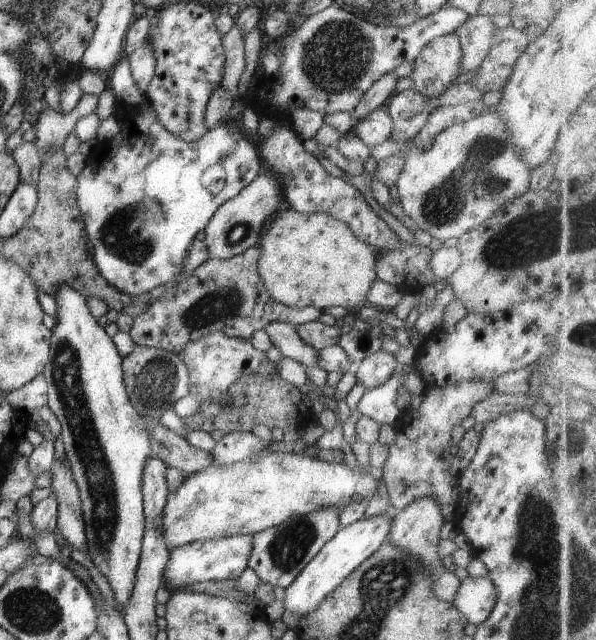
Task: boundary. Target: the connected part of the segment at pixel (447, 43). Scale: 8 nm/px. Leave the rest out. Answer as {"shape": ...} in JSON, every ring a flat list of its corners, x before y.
{"shape":[[457,33,434,38,413,61,414,89,428,97,436,97,459,76,462,48]]}

